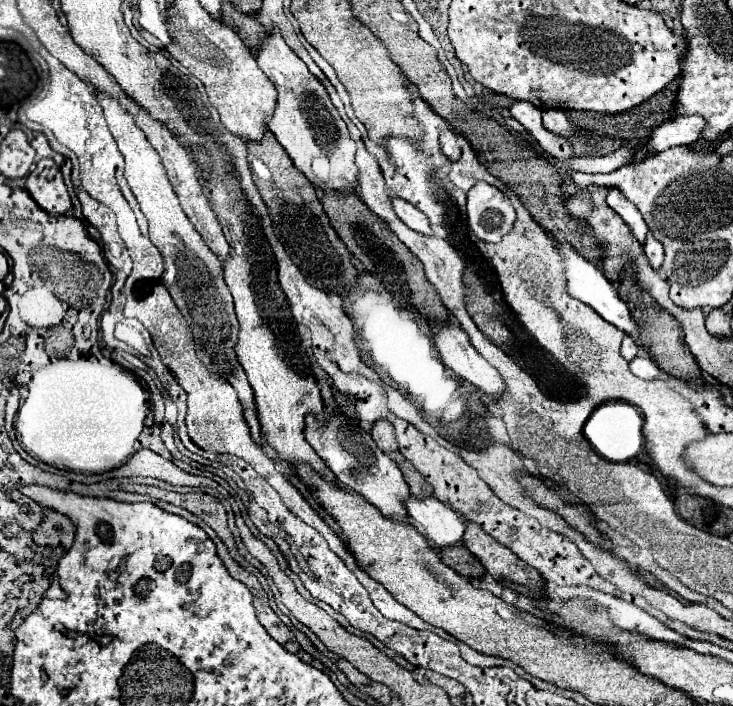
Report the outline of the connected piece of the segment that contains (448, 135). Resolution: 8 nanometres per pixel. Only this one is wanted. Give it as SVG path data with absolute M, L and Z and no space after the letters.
M442 130L440 132L440 148L450 160L458 160L460 158L460 146L458 146L456 134L452 130Z

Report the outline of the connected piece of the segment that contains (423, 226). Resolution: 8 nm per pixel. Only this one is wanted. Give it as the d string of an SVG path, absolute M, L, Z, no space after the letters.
M394 198L392 200L392 206L396 210L396 216L408 226L412 228L414 232L422 232L424 236L432 234L432 228L430 228L430 222L428 218L424 216L424 212L420 212L416 206L408 204L406 200L400 200L400 198Z

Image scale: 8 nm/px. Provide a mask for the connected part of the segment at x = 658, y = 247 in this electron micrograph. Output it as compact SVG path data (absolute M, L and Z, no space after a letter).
M650 232L646 234L644 254L646 254L646 258L648 258L648 262L650 262L650 266L652 266L654 270L662 266L662 260L664 260L664 248L662 248L662 244L660 244Z

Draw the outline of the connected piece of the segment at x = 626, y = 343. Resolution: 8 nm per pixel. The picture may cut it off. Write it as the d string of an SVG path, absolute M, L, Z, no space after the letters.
M624 336L624 340L622 340L622 356L624 356L628 362L638 356L638 346L636 346L634 340L628 338L628 336Z

